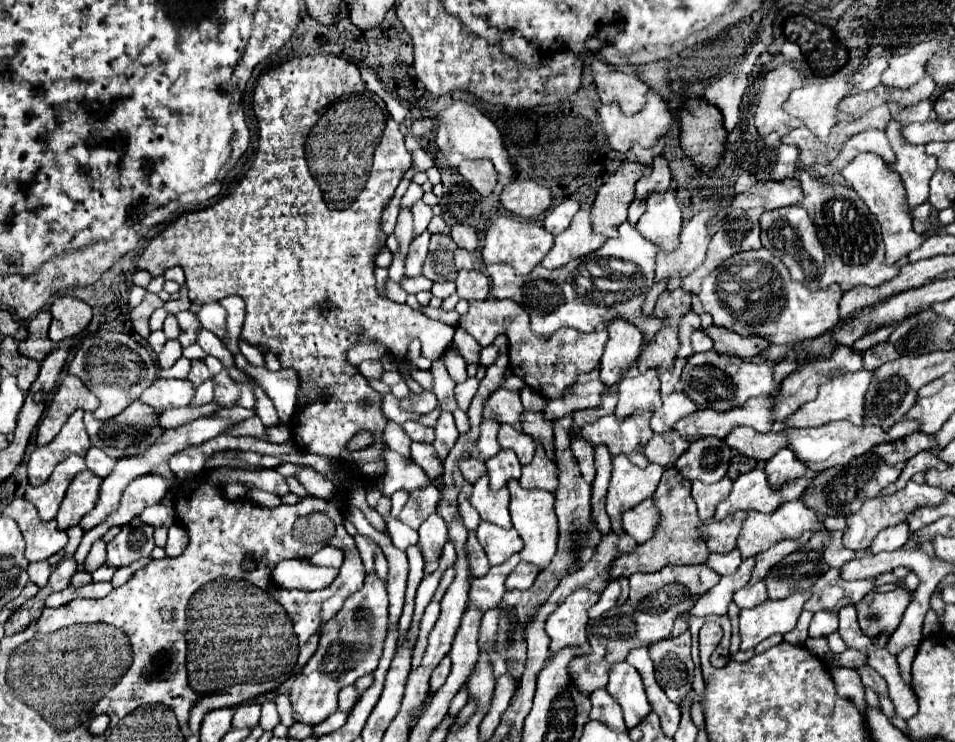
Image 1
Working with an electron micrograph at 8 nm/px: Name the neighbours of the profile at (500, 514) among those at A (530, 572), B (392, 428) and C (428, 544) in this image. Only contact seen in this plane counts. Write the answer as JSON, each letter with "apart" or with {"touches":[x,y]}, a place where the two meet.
{"A":"apart","B":"apart","C":"apart"}

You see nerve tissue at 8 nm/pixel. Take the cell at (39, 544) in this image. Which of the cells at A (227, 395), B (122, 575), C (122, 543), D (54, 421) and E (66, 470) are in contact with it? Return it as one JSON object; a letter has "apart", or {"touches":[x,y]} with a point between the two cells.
{"A":"apart","B":"apart","C":"apart","D":"apart","E":{"touches":[37,510]}}

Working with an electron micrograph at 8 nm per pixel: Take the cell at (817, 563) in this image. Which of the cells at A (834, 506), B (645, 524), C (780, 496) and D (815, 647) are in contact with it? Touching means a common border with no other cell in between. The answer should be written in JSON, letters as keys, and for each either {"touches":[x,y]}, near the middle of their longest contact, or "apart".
{"A":"apart","B":"apart","C":"apart","D":"apart"}

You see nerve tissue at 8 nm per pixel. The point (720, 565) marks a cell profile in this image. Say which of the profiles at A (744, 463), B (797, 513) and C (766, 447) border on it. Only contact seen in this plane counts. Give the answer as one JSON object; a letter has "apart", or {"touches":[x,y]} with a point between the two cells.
{"A":"apart","B":{"touches":[740,553]},"C":"apart"}

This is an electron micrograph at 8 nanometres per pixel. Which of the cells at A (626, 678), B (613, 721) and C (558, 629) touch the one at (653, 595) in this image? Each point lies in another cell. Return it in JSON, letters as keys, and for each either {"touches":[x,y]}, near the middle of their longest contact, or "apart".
{"A":{"touches":[610,669]},"B":{"touches":[597,688]},"C":{"touches":[588,640]}}

